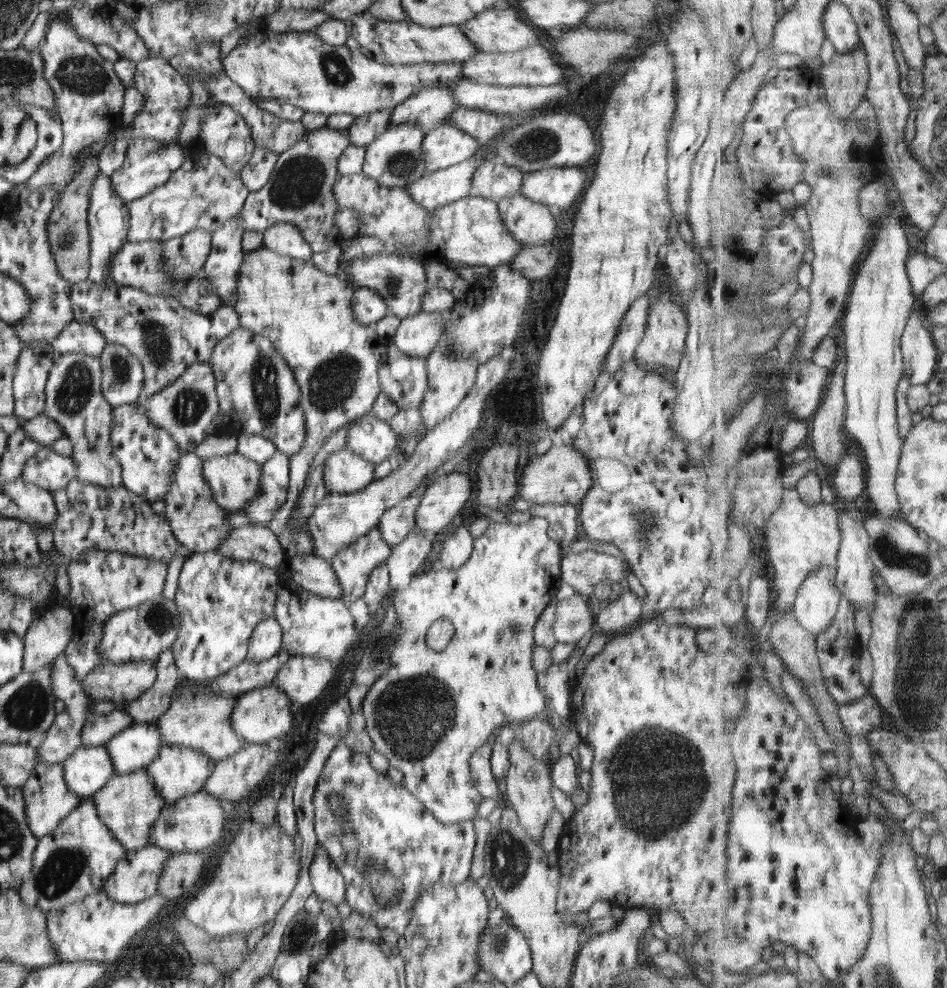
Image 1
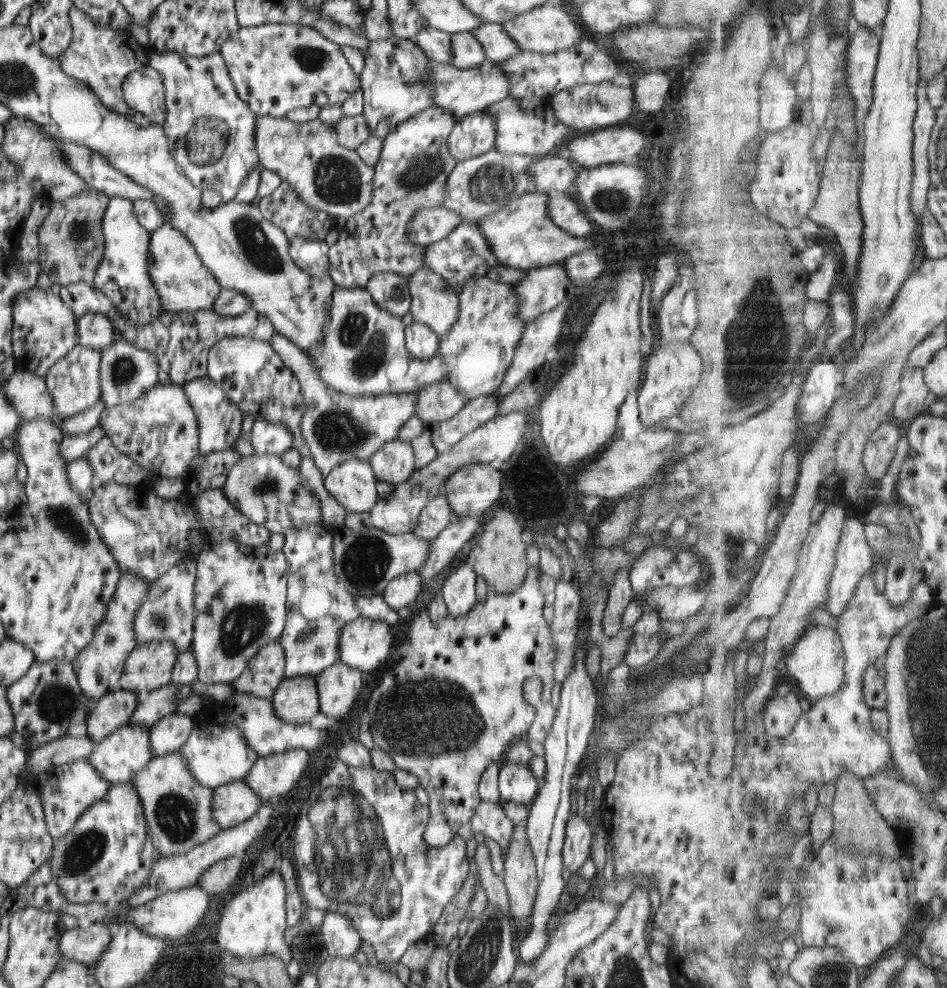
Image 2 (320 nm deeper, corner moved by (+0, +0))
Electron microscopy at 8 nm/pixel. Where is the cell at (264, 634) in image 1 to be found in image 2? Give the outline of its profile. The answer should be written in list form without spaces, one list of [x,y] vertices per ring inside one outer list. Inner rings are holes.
[[[280,640],[266,644],[257,650],[245,673],[230,683],[236,692],[272,699],[280,681],[286,677],[284,658]]]

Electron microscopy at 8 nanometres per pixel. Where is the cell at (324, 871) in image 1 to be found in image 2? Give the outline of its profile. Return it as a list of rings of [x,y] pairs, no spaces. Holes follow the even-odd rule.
[[[326,911],[321,933],[325,940],[326,952],[332,958],[353,958],[360,949],[359,932],[345,914]]]

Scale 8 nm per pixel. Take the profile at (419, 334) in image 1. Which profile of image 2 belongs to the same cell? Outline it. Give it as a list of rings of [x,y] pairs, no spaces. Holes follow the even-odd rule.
[[[413,321],[405,326],[405,347],[419,359],[431,359],[439,349],[438,335],[426,324]]]

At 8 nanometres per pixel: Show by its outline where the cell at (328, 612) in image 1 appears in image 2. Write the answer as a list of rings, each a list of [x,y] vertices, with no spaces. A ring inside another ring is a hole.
[[[358,617],[344,627],[340,637],[340,662],[364,672],[386,662],[396,634],[386,621]]]

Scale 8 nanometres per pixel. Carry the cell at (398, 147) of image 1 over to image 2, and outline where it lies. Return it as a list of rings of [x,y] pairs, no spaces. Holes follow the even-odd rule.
[[[433,104],[390,129],[390,134],[383,139],[380,158],[373,166],[375,175],[372,180],[371,201],[361,213],[345,221],[336,244],[327,250],[330,262],[329,281],[332,284],[344,288],[364,288],[376,275],[396,274],[406,279],[424,266],[420,258],[421,248],[410,242],[408,228],[413,216],[421,208],[443,204],[448,175],[457,163],[457,160],[450,154],[447,143],[448,135],[456,121],[451,110]]]

